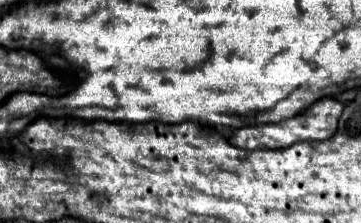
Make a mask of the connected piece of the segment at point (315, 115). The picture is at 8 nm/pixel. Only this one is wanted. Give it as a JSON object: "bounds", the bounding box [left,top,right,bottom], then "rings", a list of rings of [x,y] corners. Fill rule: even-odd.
{"bounds":[229,98,345,150],"rings":[[[321,98],[309,110],[305,110],[303,114],[293,116],[293,118],[281,122],[281,124],[261,124],[261,126],[239,128],[239,130],[233,132],[229,142],[233,142],[233,146],[237,146],[237,148],[257,150],[257,148],[285,148],[285,146],[291,146],[297,140],[327,140],[335,134],[337,122],[343,114],[343,108],[345,106],[335,98]]]}

